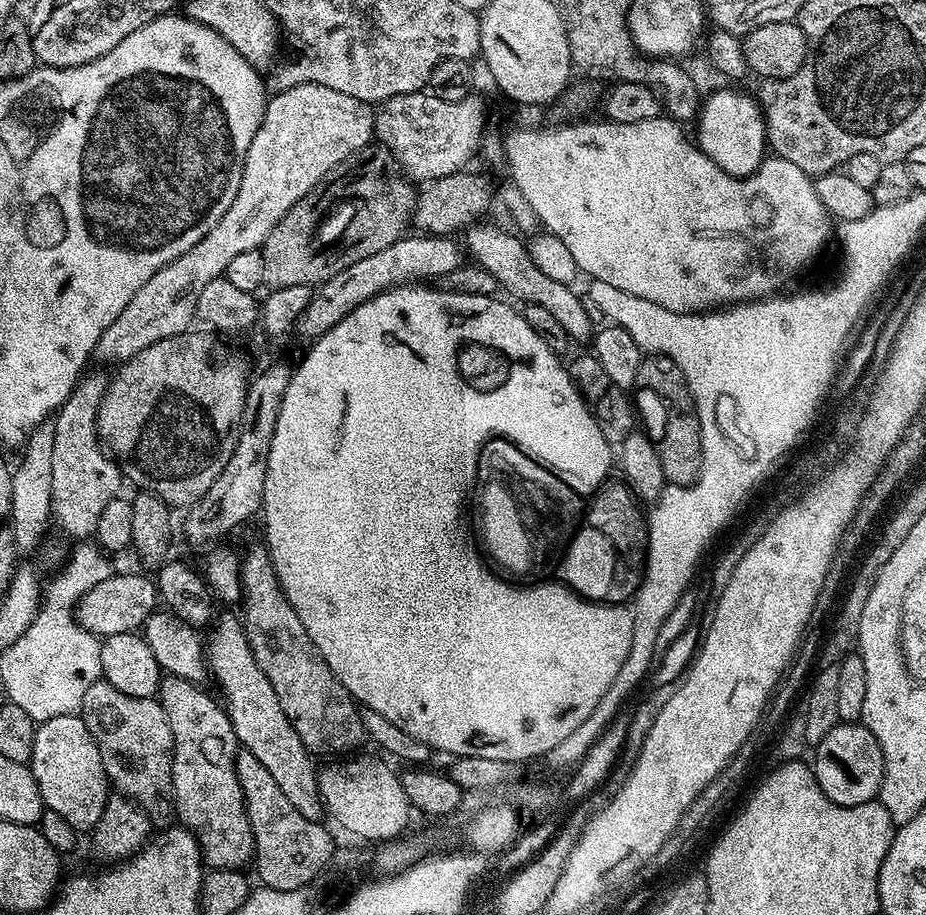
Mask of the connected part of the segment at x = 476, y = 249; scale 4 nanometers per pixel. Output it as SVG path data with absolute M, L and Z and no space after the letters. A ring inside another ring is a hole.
M472 222L467 225L463 247L466 249L473 261L494 274L499 287L510 295L517 296L524 304L537 304L543 306L546 311L562 325L571 341L591 341L594 335L594 323L588 317L589 309L585 301L580 300L572 293L573 289L562 282L554 282L554 278L546 278L538 266L534 266L534 258L527 243L523 244L521 237L515 231L503 232L496 224L480 224Z

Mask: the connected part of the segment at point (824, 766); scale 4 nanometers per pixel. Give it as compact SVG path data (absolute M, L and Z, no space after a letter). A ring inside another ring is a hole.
M840 722L815 745L814 771L818 786L842 806L858 806L877 799L884 781L884 755L878 738L860 722Z

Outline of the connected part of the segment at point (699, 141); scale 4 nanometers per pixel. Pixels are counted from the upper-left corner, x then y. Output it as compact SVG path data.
M718 90L703 101L696 126L696 144L711 160L731 176L740 179L754 173L766 154L767 132L759 103L734 90Z

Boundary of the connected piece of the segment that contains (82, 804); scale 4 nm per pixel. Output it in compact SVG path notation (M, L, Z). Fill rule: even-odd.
M83 715L43 721L36 729L30 767L47 811L62 814L62 818L66 818L66 822L70 822L74 829L95 828L102 818L102 810L106 810L110 785L102 766L102 754L86 726Z

